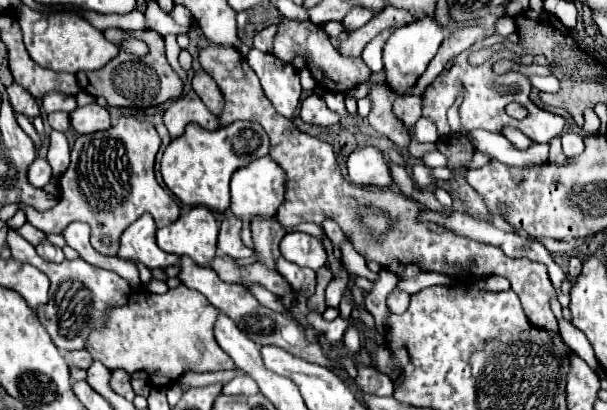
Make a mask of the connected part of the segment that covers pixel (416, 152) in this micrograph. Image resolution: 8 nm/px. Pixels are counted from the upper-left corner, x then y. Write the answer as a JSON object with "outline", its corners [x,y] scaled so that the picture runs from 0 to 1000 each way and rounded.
{"outline":[[[685,337],[675,341],[675,356],[672,356],[675,380],[682,380],[682,385],[695,385],[695,376],[705,371],[705,366],[718,366],[718,356],[715,356],[715,351],[695,351],[695,346],[689,346]]]}

